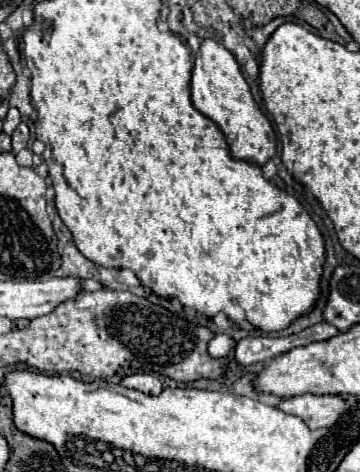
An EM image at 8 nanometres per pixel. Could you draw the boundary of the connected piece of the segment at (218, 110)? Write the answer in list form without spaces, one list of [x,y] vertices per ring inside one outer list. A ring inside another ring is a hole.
[[[203,40],[195,56],[191,76],[191,102],[203,116],[207,116],[219,126],[229,144],[229,152],[235,160],[245,160],[263,166],[269,158],[275,156],[277,138],[271,122],[255,104],[249,92],[249,84],[245,82],[235,56],[215,40]]]

